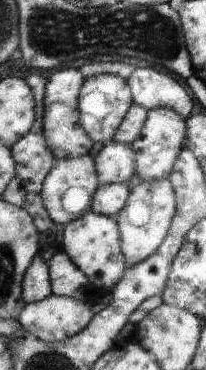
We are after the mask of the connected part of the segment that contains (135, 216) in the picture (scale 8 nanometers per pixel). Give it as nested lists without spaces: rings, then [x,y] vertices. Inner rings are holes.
[[[146,180],[132,190],[128,208],[124,208],[124,212],[120,212],[120,216],[116,218],[120,222],[120,234],[124,240],[124,256],[128,258],[128,266],[140,264],[142,260],[148,260],[148,256],[160,252],[160,246],[164,244],[164,240],[168,240],[168,234],[172,232],[172,222],[176,220],[178,212],[180,206],[176,186],[172,186],[170,180]]]

